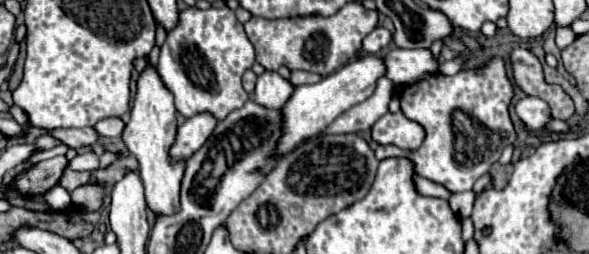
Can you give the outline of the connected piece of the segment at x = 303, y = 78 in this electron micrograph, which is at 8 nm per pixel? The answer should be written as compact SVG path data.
M293 70L289 80L295 86L301 86L301 84L315 84L317 80L321 80L321 76L319 74L313 74L313 72L305 72L305 70Z

